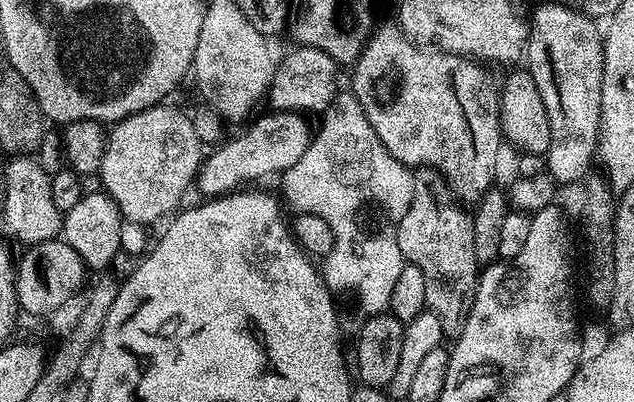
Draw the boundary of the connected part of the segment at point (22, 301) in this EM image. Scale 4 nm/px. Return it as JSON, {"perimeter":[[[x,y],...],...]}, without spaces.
{"perimeter":[[[62,239],[43,241],[23,251],[16,267],[16,304],[29,318],[44,319],[47,313],[62,308],[79,291],[86,266],[78,251]]]}

